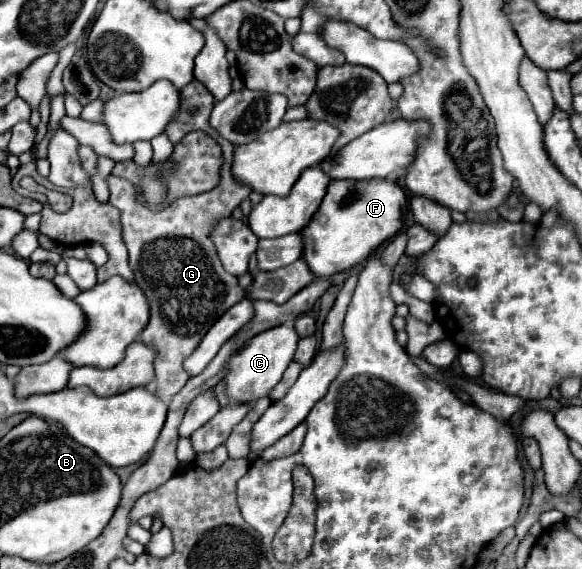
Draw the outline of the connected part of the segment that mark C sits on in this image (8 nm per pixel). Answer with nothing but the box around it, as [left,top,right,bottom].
[223,325,299,405]

